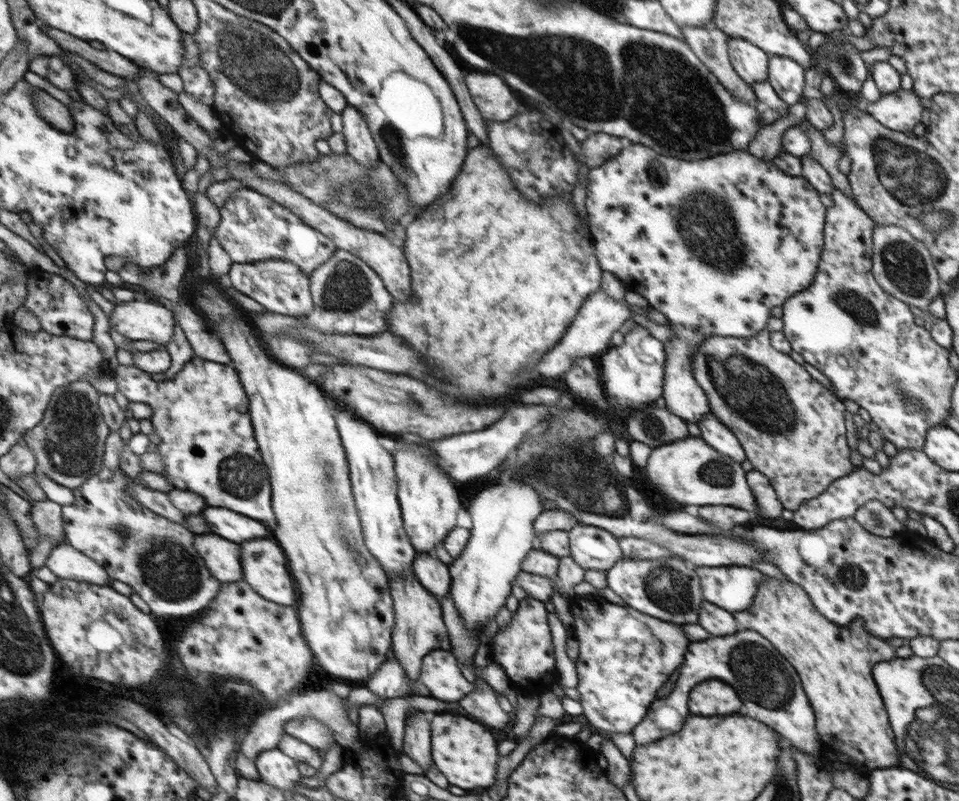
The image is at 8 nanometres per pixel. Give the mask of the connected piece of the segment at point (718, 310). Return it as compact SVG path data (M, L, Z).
M632 143L624 148L621 153L614 156L608 162L589 169L587 175L585 208L588 214L589 234L593 240L593 247L596 249L597 259L601 267L624 281L627 291L636 292L644 296L649 306L661 310L668 319L668 328L672 330L672 339L666 343L666 354L669 362L665 366L665 394L664 400L670 412L681 416L686 422L695 422L706 418L712 413L709 404L708 394L698 384L696 375L693 372L693 355L696 350L709 339L710 336L730 336L736 338L750 338L766 330L768 320L772 318L772 308L782 306L788 302L794 294L802 292L810 286L810 282L816 276L820 257L824 248L824 214L826 208L820 202L818 192L809 181L802 176L790 176L783 169L778 168L774 162L764 162L748 153L728 152L713 158L698 160L698 162L686 162L678 158L663 156L648 145Z

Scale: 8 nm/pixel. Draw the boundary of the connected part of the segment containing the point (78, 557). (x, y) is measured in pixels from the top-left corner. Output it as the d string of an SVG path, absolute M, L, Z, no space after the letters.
M71 544L56 546L46 564L59 578L86 581L102 586L112 582L110 573L104 566Z

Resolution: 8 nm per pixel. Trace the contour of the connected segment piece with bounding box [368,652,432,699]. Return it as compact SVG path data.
M389 652L389 658L382 663L381 670L370 675L369 690L376 696L384 699L395 699L405 695L420 695L431 697L426 686L412 681L406 671L402 668L402 663L393 652Z

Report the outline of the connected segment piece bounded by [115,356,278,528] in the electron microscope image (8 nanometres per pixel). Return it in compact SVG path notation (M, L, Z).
M196 356L176 378L156 382L152 373L136 364L120 365L116 370L118 389L132 402L144 402L153 410L151 421L161 438L160 454L166 464L166 479L176 489L196 492L204 496L212 506L222 506L246 514L250 518L278 526L278 518L272 506L273 477L262 454L254 426L250 396L242 382L241 373L233 364L222 364Z

